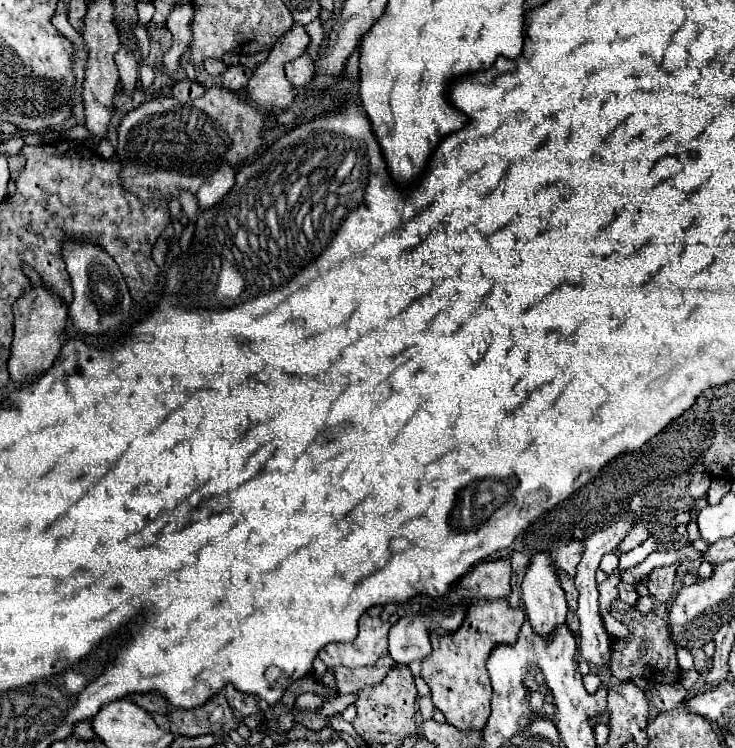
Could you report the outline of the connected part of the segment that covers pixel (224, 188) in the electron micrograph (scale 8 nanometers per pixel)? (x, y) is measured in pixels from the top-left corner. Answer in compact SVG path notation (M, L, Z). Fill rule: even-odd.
M224 164L200 186L196 196L202 210L214 206L216 202L220 202L220 198L224 198L224 194L228 194L228 190L234 186L234 174L236 170L230 164Z

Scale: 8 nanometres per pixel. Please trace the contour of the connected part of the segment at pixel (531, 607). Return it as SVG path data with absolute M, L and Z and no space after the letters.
M536 554L526 570L526 576L522 580L522 602L526 610L526 618L536 634L542 638L548 638L552 630L556 630L560 624L566 622L568 606L564 598L564 590L556 582L556 566L548 554Z

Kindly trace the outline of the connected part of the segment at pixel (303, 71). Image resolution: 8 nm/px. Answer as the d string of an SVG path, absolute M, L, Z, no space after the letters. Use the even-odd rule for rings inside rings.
M302 54L300 58L288 62L288 66L284 66L284 68L286 68L286 78L290 80L290 84L294 88L308 84L314 76L314 62L308 54Z

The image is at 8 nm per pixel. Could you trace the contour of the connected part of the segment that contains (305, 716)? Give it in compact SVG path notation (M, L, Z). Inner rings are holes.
M298 712L298 714L294 716L294 722L300 722L300 724L304 724L306 728L316 730L316 732L320 732L322 728L326 728L326 724L328 724L328 720L326 720L324 716L320 716L318 712Z

